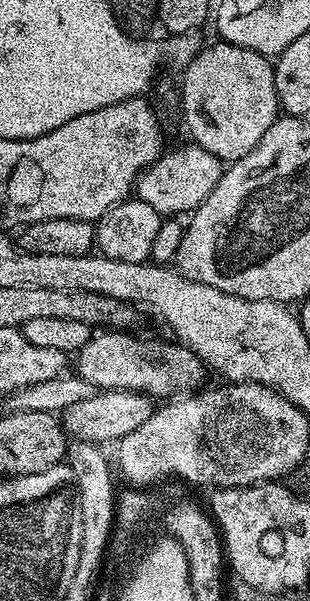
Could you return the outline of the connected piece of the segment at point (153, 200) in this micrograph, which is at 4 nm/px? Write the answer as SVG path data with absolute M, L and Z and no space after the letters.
M187 143L183 149L163 152L162 156L149 165L140 174L136 182L137 200L148 203L152 211L163 215L169 213L193 214L194 210L208 199L212 187L222 178L224 163L212 151L204 151L204 147Z

